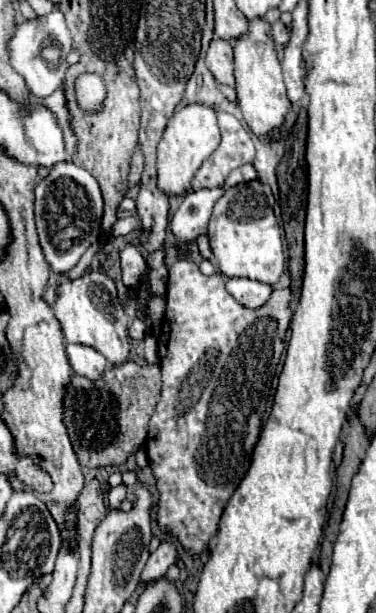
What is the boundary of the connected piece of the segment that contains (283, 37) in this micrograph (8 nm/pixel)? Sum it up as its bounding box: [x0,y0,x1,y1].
[270,21,290,47]

